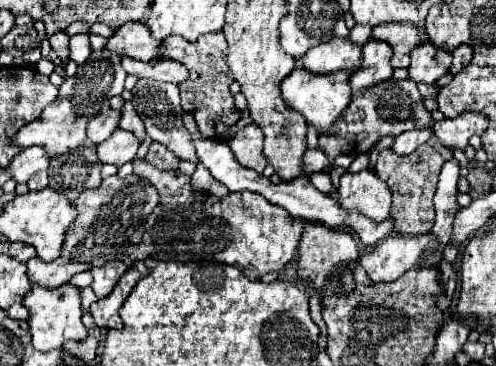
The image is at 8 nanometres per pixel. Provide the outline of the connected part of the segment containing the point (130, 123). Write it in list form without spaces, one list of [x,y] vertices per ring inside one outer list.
[[[129,101],[125,103],[125,107],[123,107],[123,111],[121,111],[121,123],[119,123],[119,127],[131,131],[131,133],[139,139],[139,143],[143,143],[143,139],[145,139],[145,135],[147,135],[141,117],[137,115],[137,111],[133,109],[133,105],[131,105]]]

